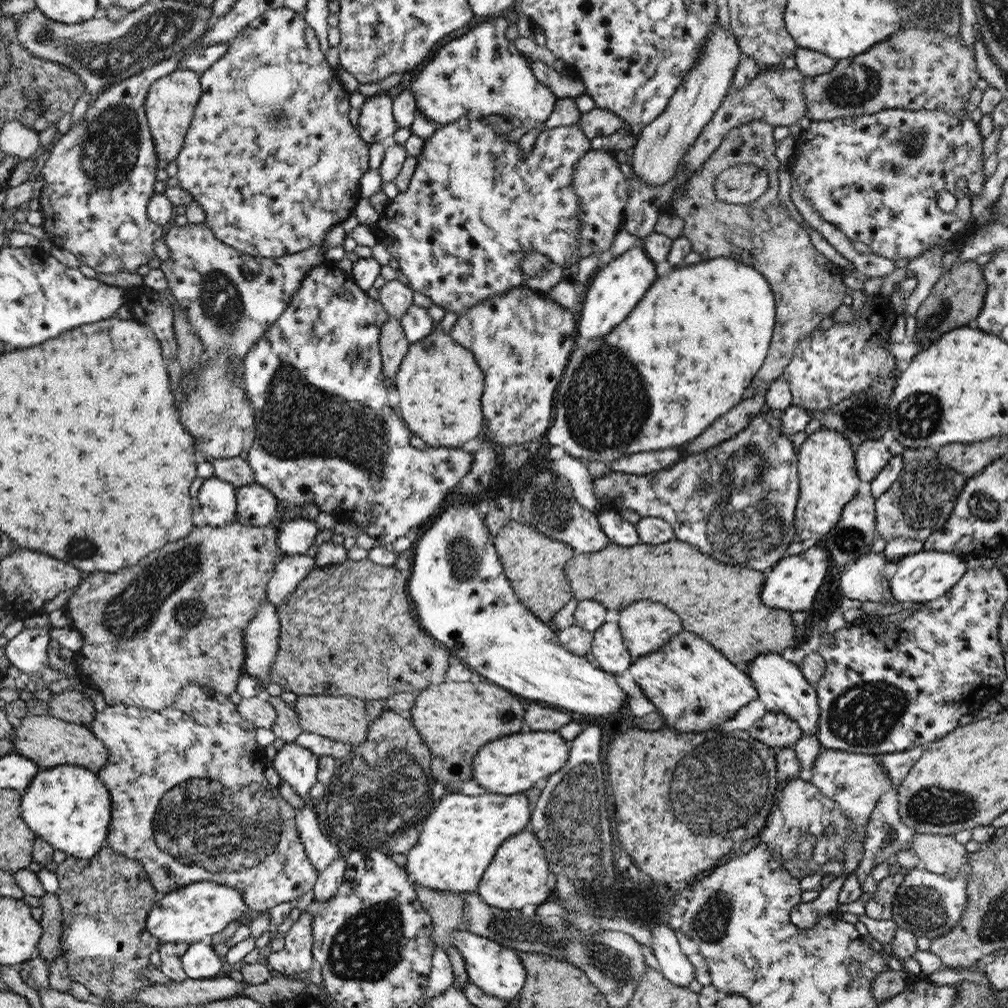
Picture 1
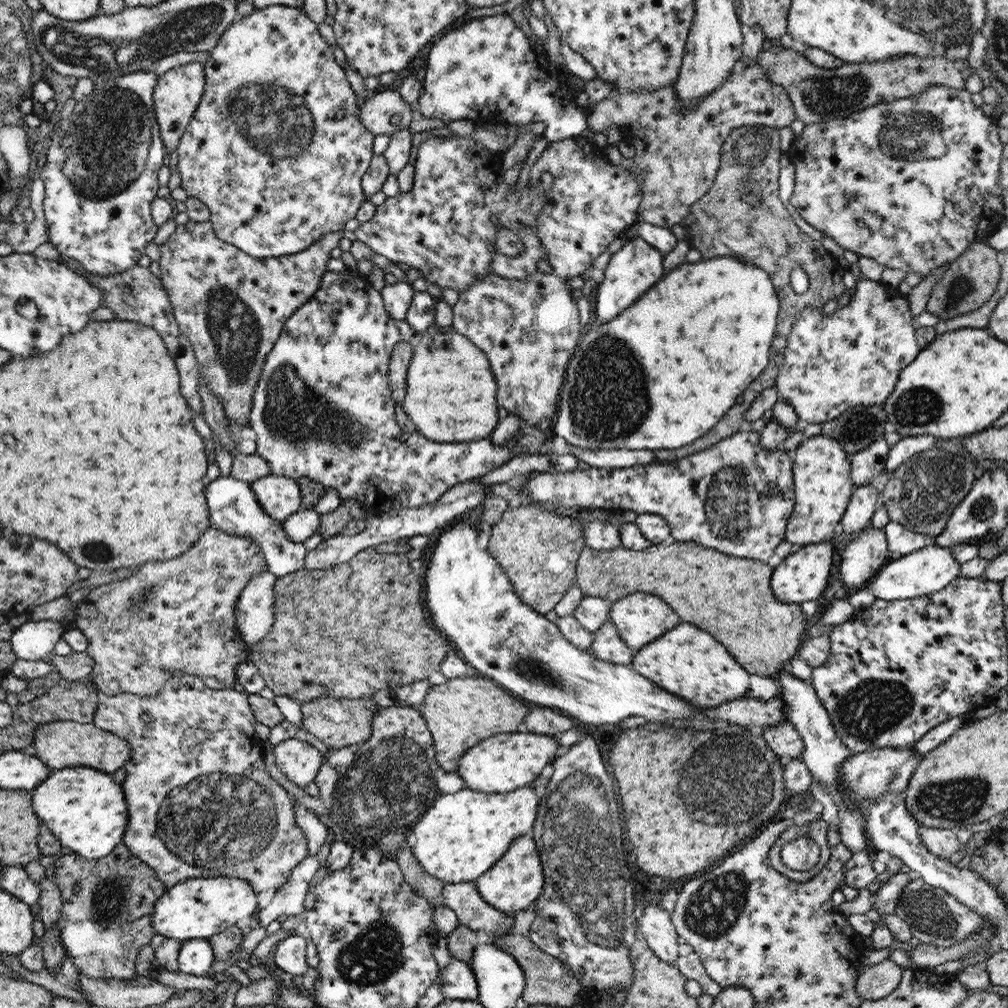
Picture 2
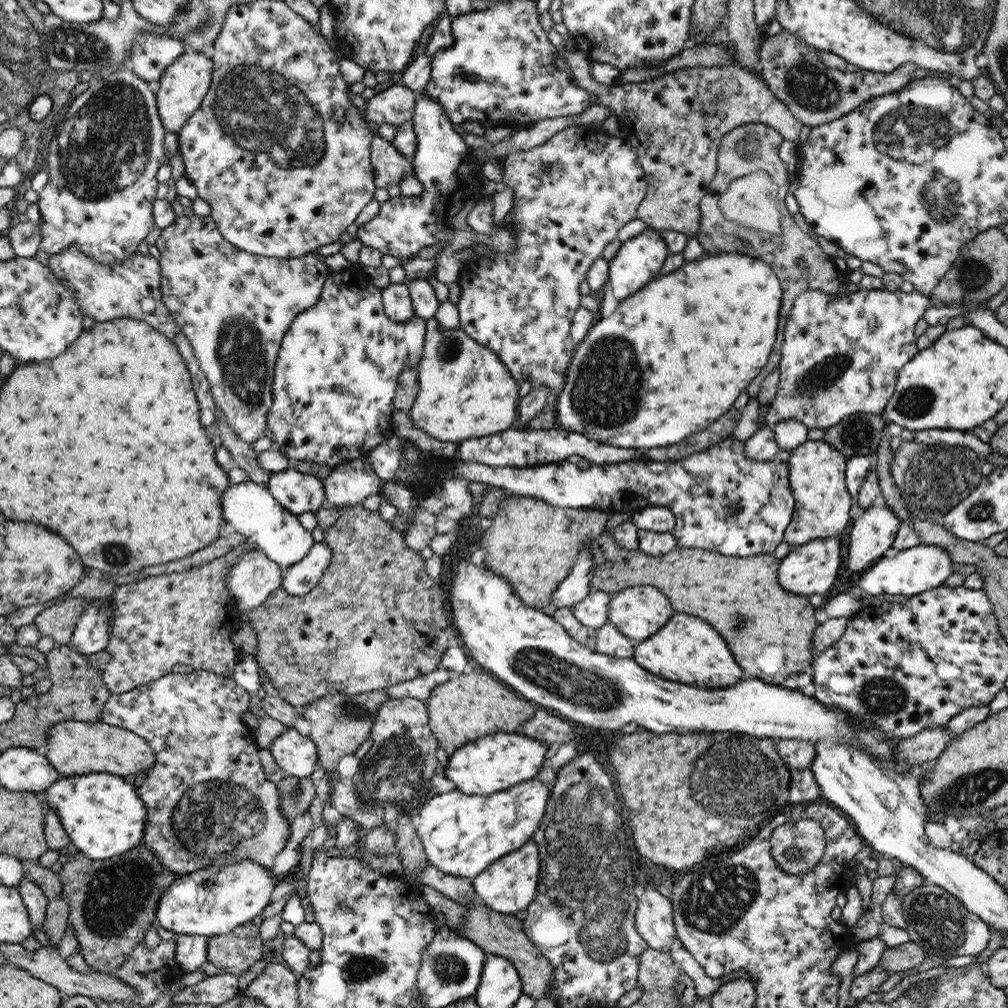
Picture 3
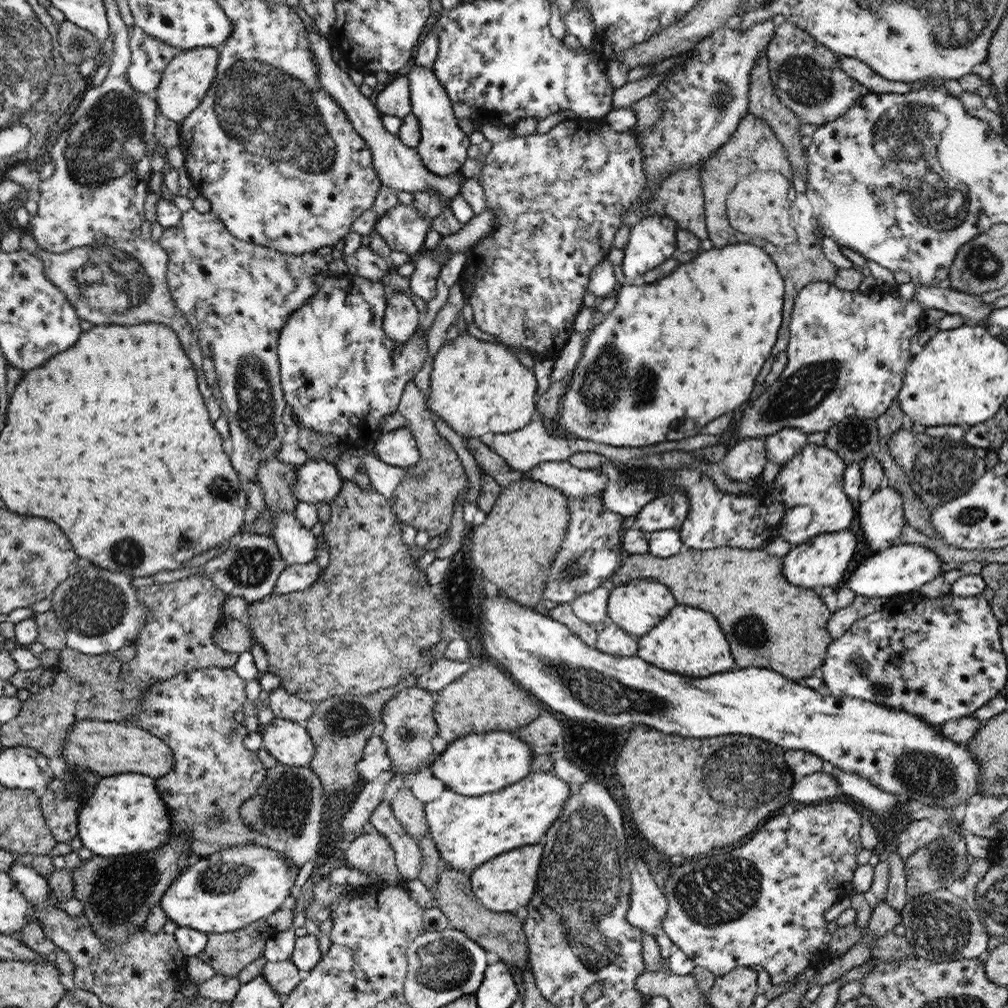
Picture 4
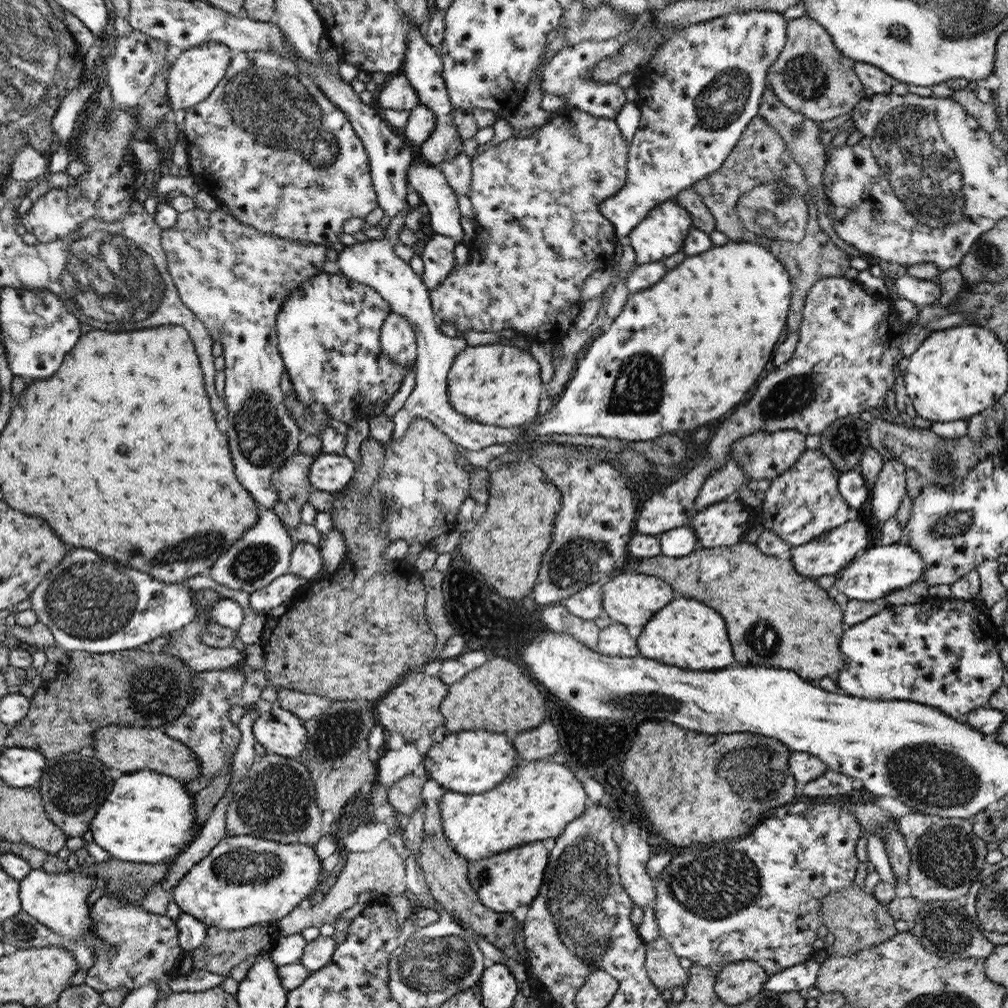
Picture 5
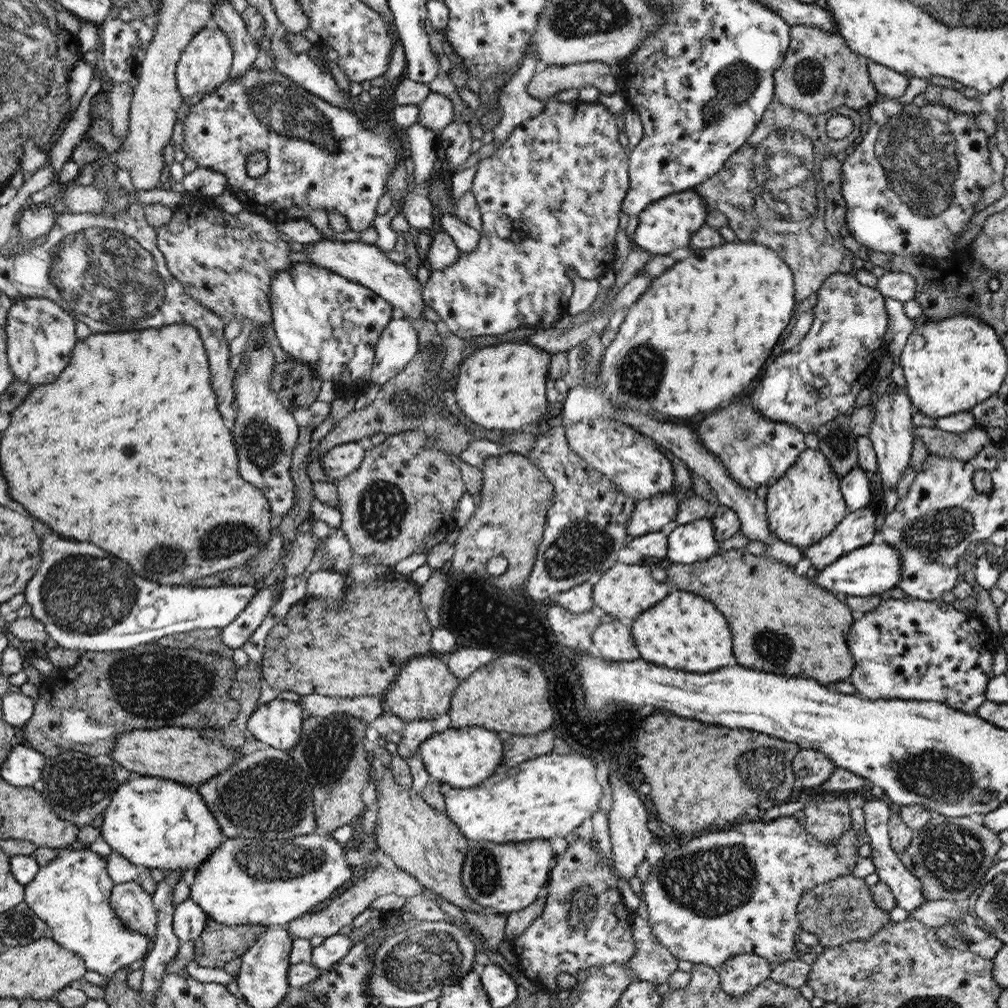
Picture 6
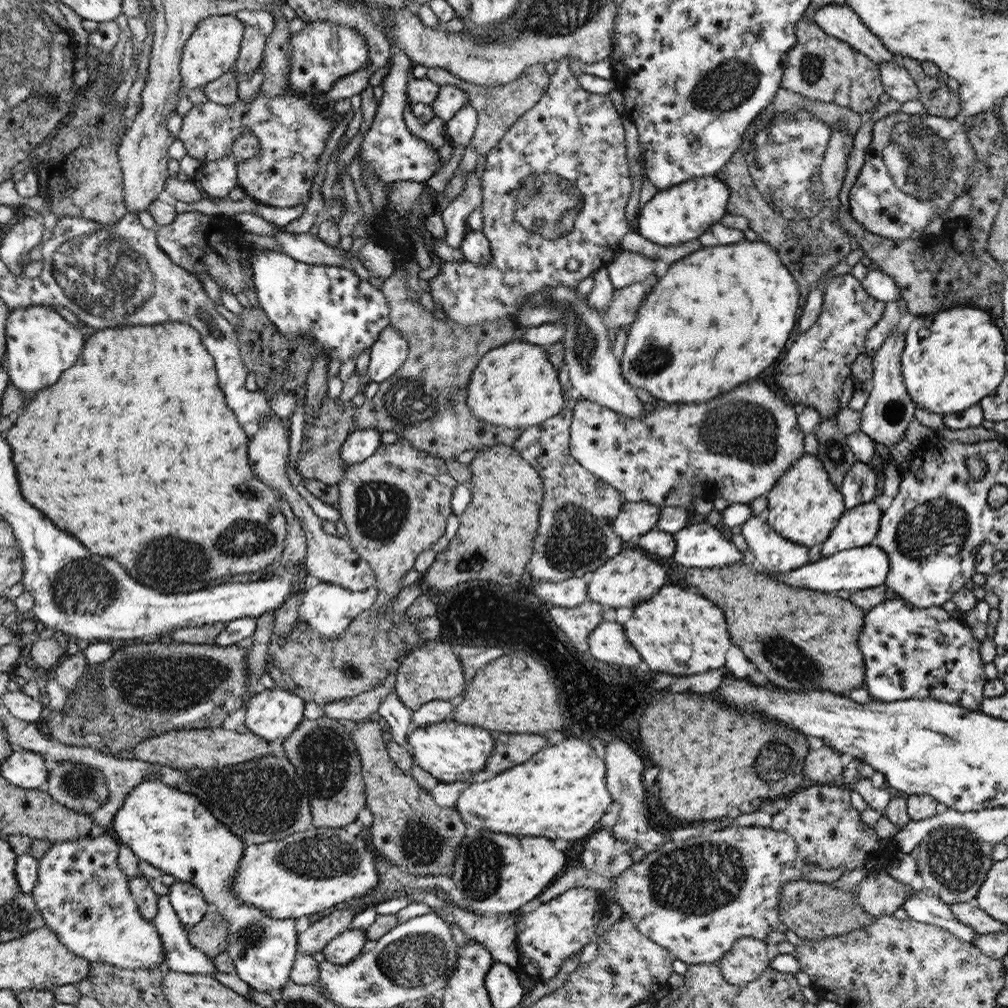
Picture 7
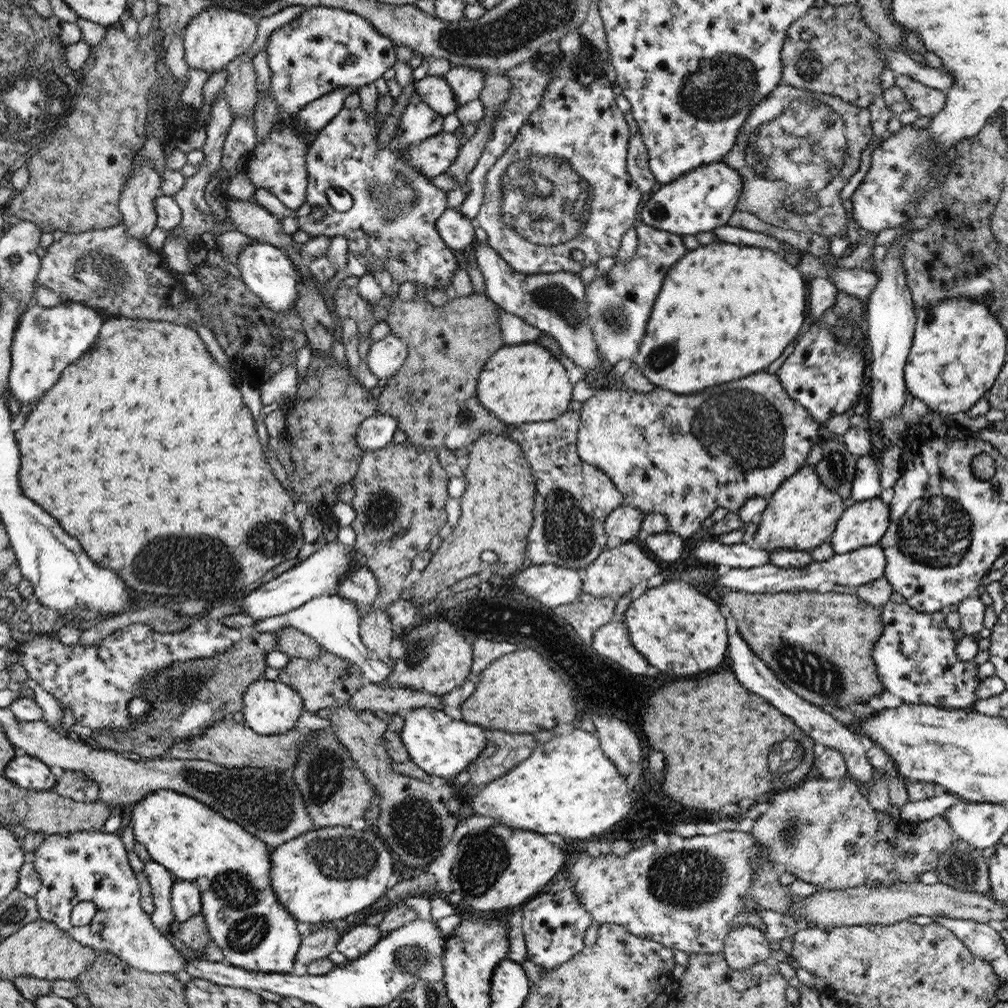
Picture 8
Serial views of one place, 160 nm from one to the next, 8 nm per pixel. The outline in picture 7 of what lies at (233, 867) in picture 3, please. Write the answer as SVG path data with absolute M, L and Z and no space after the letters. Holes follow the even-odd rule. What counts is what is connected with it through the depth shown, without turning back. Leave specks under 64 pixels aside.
M312 827L277 841L246 845L232 891L272 918L295 920L366 896L378 886L376 867L360 835L350 836L345 829Z

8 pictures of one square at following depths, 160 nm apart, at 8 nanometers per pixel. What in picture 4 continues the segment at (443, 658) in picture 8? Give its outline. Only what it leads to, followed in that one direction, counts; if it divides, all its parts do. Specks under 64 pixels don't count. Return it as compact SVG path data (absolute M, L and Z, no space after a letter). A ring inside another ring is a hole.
M412 686L402 688L396 696L392 696L384 705L384 732L381 740L386 742L386 754L392 759L391 768L396 773L395 778L416 771L418 766L432 764L433 738L438 735L439 727L435 721L436 694L423 687Z

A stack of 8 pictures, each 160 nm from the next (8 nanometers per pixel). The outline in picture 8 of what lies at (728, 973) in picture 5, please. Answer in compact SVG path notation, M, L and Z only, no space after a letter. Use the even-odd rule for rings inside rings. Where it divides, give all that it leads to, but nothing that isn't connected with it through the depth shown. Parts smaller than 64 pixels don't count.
M744 924L725 935L724 958L732 970L770 961L770 951L770 940L752 925Z

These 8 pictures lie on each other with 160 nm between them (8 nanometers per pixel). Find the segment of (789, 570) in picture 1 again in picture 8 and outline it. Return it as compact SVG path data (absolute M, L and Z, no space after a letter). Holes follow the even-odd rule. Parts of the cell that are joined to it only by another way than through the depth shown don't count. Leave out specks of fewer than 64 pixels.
M880 497L851 501L838 519L828 543L832 545L835 554L879 545L890 524L890 517L890 507Z

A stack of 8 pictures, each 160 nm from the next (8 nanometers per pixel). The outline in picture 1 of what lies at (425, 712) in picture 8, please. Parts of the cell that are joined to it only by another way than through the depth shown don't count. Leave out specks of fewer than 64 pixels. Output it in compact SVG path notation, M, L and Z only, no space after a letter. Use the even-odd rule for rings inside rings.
M557 731L528 732L498 738L484 746L474 759L473 780L490 793L511 795L531 789L542 778L559 773L568 761L568 744Z

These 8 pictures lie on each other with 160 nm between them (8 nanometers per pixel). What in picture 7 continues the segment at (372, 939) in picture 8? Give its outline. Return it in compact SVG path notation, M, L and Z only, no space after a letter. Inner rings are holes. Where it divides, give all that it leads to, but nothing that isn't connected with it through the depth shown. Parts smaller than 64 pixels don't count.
M352 928L329 940L322 951L326 961L346 965L361 954L367 941L367 934L364 930Z

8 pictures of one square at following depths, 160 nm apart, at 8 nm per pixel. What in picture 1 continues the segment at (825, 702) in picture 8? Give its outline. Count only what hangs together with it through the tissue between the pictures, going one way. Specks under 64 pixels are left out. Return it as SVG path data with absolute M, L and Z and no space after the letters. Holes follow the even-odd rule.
M670 540L660 546L640 544L630 548L612 543L598 552L581 553L576 558L571 558L567 562L566 575L571 579L576 600L594 600L608 606L608 610L622 610L638 600L664 602L670 610L674 610L682 618L682 624L688 632L694 632L696 636L710 642L734 664L743 662L747 665L760 653L782 654L785 648L794 647L795 631L792 612L770 608L760 600L762 584L764 584L762 572L720 564L710 556L700 554L694 546L678 540Z

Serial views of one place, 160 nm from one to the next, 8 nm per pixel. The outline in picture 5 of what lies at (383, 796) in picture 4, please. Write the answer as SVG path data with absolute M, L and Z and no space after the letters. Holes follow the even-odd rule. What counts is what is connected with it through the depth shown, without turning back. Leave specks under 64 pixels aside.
M405 742L400 750L386 747L376 762L380 774L376 785L390 789L394 782L412 774L417 766L423 763L423 758L417 750L416 742Z

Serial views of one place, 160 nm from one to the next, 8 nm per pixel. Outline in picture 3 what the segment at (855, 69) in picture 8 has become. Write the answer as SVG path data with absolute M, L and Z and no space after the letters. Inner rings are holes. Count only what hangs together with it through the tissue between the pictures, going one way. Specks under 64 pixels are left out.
M787 30L772 36L765 35L758 53L760 73L769 84L769 89L802 124L810 127L832 122L877 96L896 93L923 74L916 64L900 66L891 73L874 73L863 69L856 72L840 71L824 65L818 53L816 48L808 46Z

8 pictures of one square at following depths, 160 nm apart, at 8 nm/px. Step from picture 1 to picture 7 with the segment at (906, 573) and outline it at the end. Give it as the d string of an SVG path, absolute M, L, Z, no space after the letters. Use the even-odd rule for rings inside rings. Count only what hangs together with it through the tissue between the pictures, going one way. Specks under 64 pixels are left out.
M869 545L840 551L832 556L821 558L816 562L809 562L792 572L767 573L767 575L795 587L804 587L820 591L821 593L836 594L838 590L848 590L848 592L853 593L885 584L885 580L889 575L889 568L889 558L884 550L878 546Z

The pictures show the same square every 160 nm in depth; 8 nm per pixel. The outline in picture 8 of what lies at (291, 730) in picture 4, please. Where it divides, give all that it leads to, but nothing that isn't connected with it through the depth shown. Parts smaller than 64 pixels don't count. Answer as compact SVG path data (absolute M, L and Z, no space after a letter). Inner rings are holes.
M264 676L253 682L243 696L244 722L262 735L279 735L294 729L305 709L299 691L290 688L287 683L270 681Z

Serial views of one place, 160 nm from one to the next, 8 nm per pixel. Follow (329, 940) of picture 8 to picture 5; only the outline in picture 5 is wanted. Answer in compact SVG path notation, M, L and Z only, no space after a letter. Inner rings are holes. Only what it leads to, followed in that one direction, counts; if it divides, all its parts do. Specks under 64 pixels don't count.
M388 841L380 842L374 850L368 852L351 851L348 853L347 861L341 873L334 880L336 884L326 891L327 894L322 902L316 903L306 910L296 907L286 917L276 922L281 935L301 934L309 926L316 926L316 928L320 928L323 924L332 924L334 926L342 912L354 906L362 893L376 891L378 895L392 897L404 895L407 890L404 862Z

